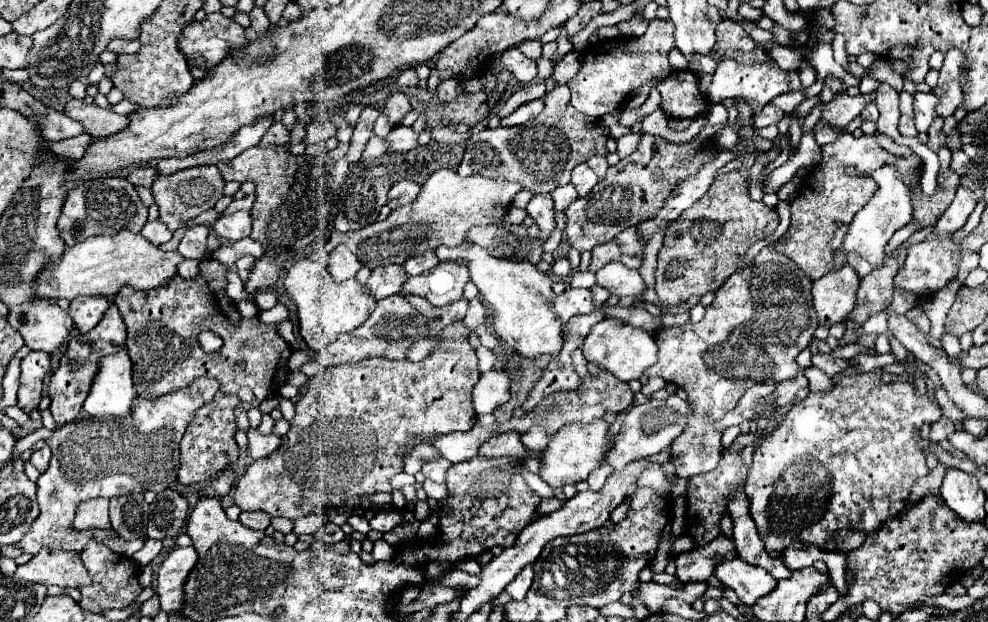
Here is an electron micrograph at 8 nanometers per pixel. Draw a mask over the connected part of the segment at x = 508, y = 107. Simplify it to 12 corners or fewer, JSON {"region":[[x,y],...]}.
{"region":[[544,82],[526,84],[520,92],[512,94],[504,108],[500,118],[512,114],[518,106],[546,93]]}

